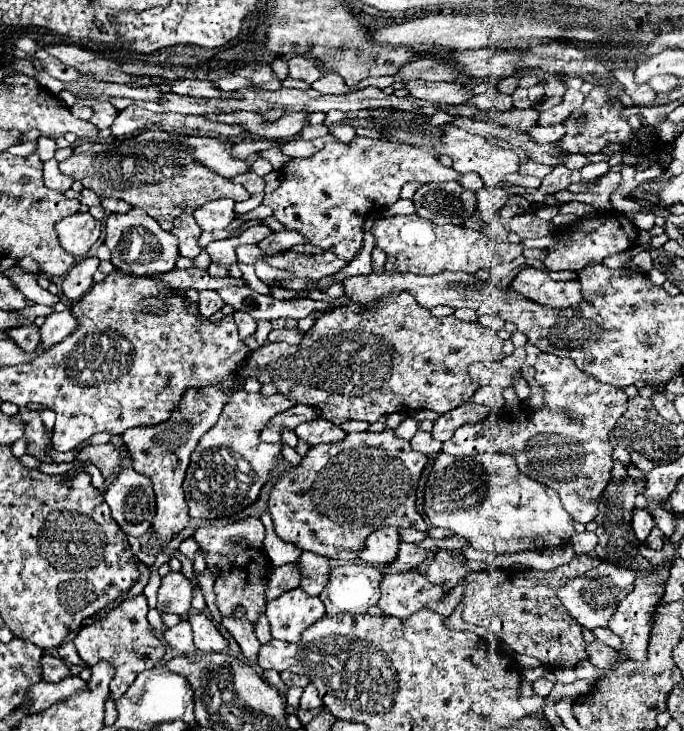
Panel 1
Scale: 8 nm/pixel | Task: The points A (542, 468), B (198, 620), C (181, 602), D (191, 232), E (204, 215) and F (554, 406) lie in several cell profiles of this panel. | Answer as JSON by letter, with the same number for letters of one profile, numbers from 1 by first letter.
{"A":1,"B":2,"C":3,"D":4,"E":5,"F":1}

